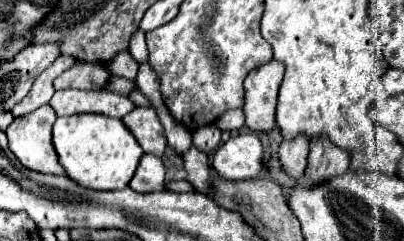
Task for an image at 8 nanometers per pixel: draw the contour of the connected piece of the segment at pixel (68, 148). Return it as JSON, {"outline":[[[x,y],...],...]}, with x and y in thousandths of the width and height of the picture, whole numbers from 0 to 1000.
{"outline":[[[183,473],[134,506],[134,614],[163,722],[228,788],[312,780],[351,656],[351,614],[302,498],[257,473]]]}

